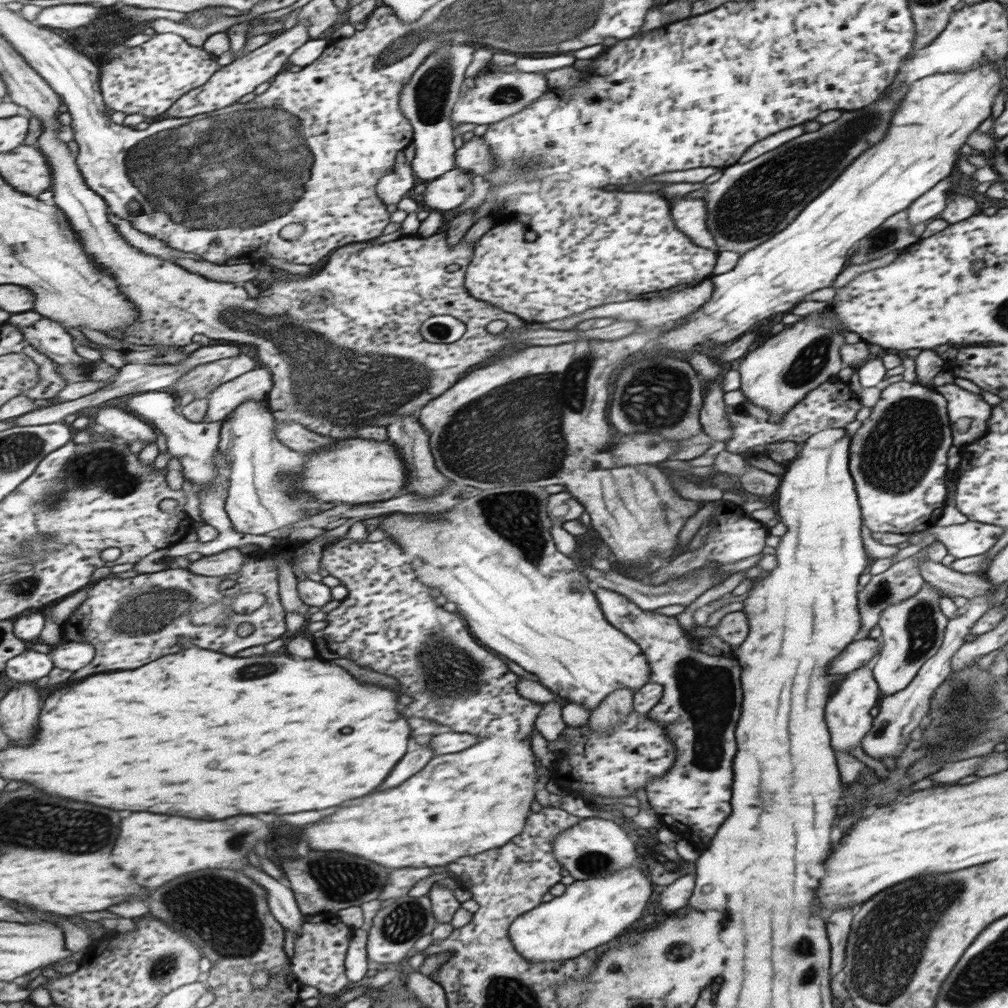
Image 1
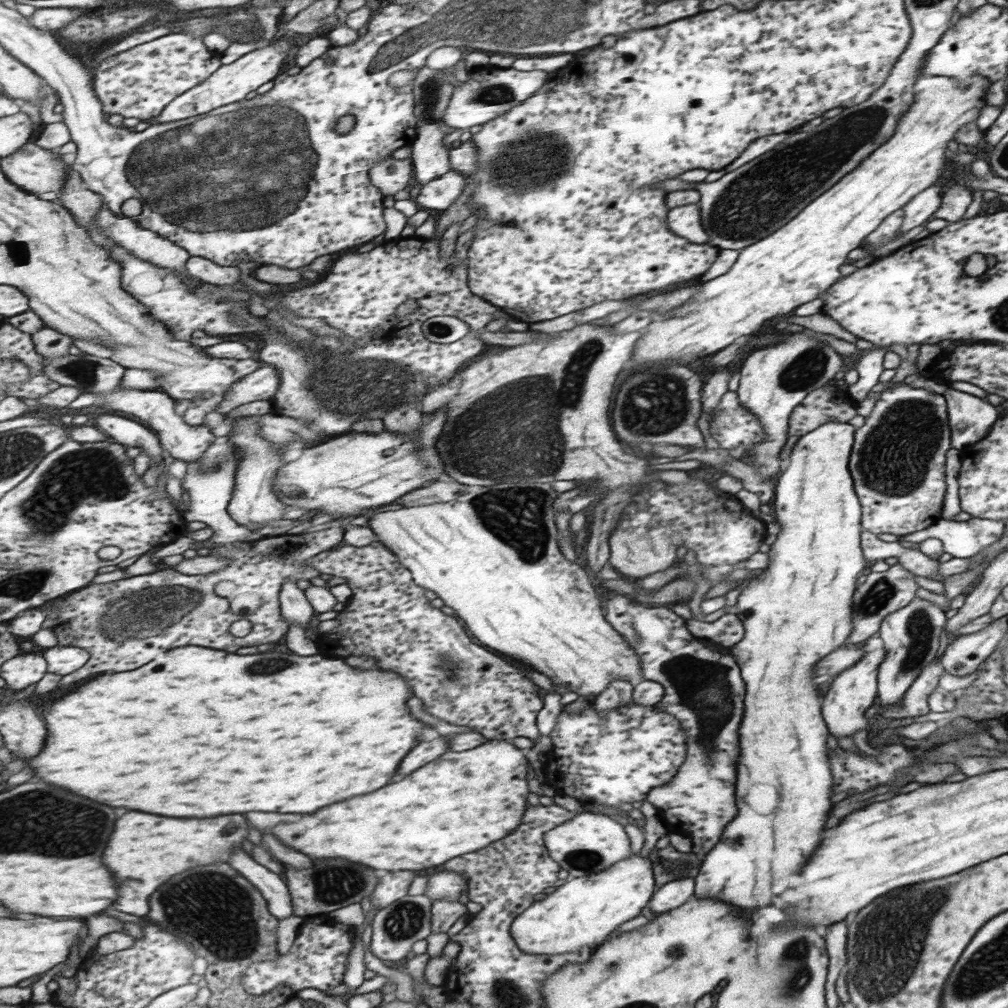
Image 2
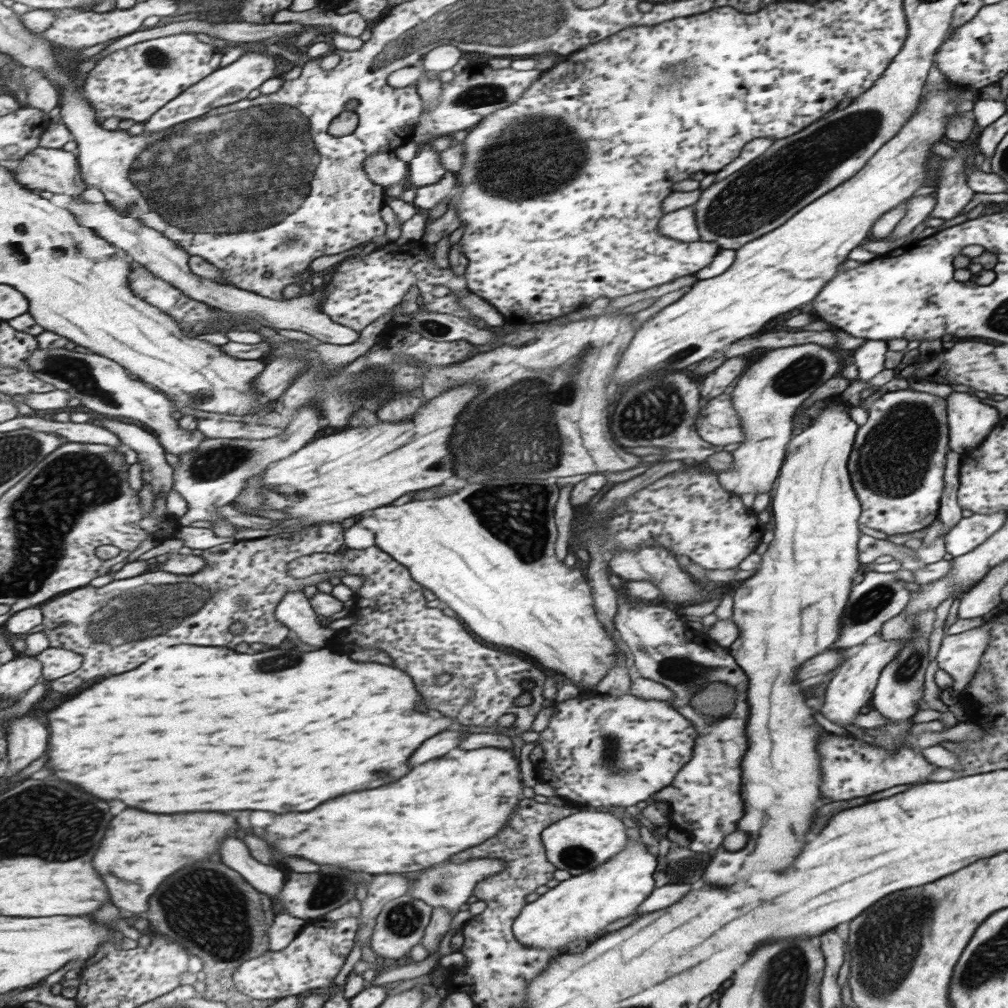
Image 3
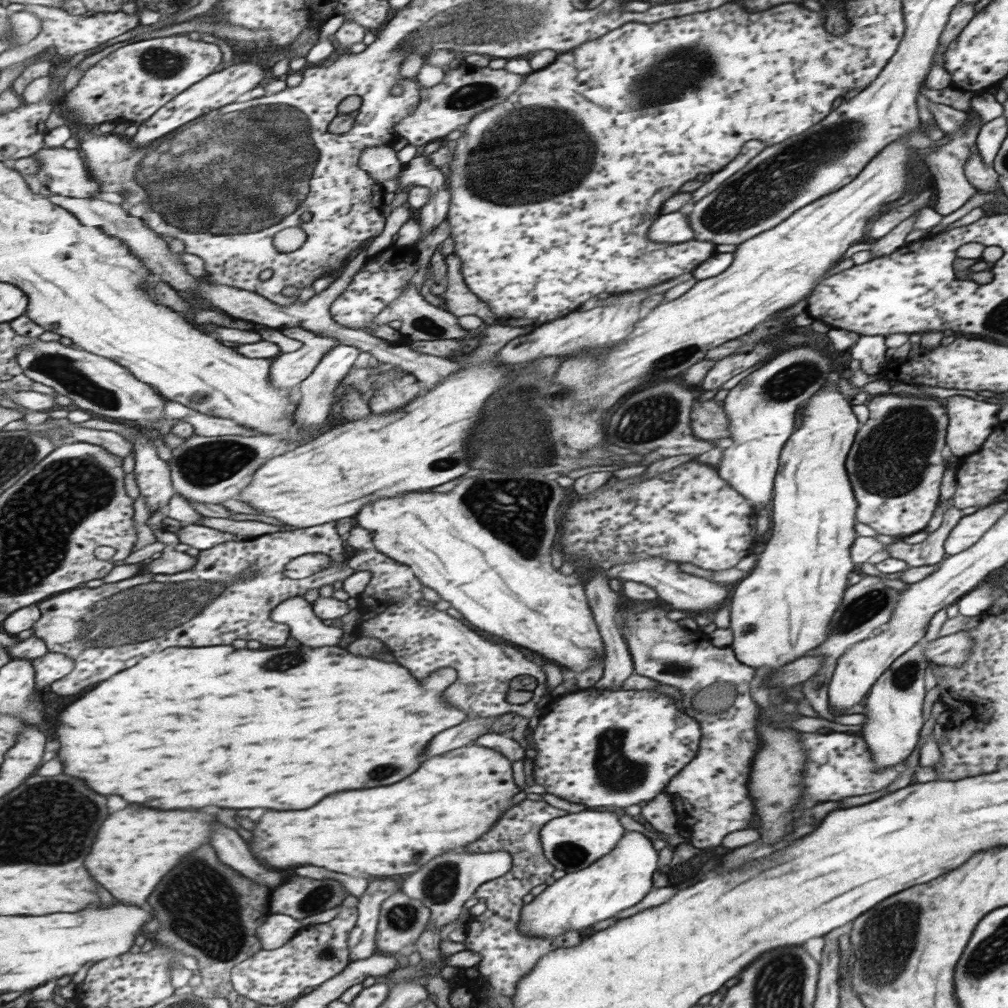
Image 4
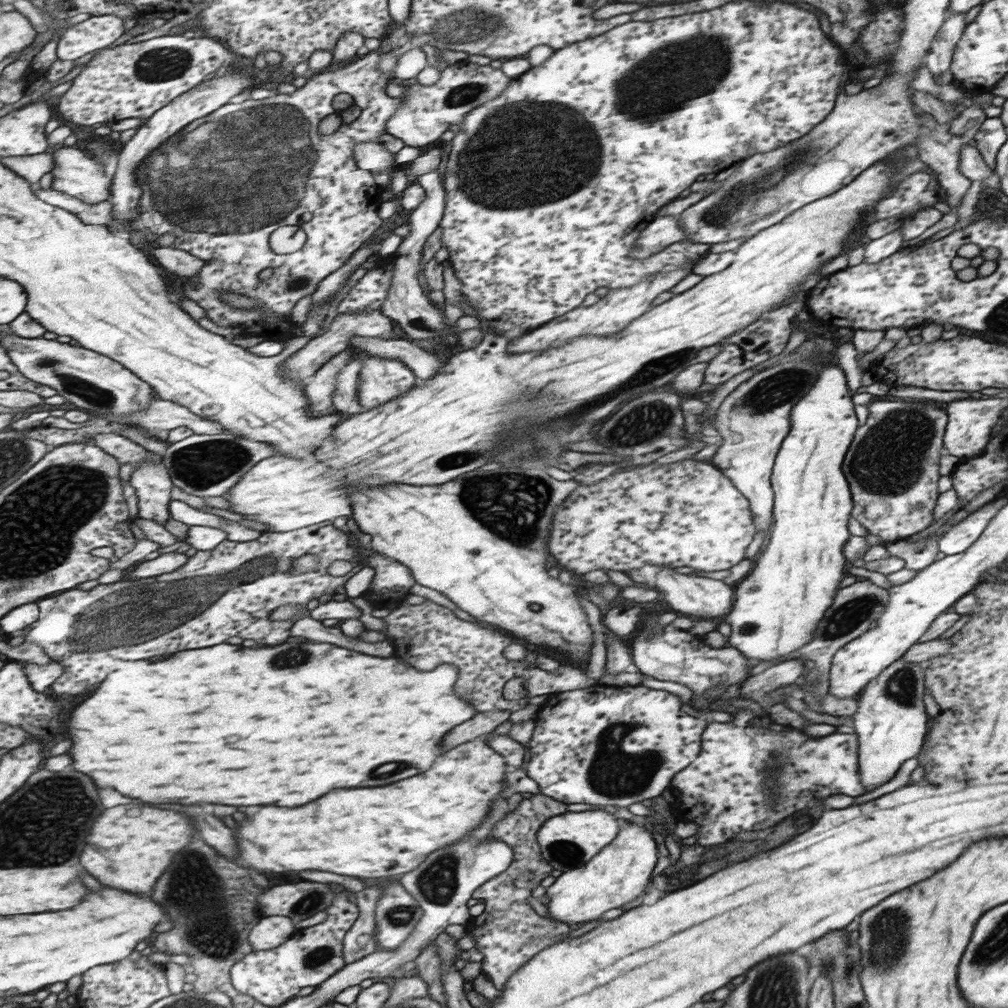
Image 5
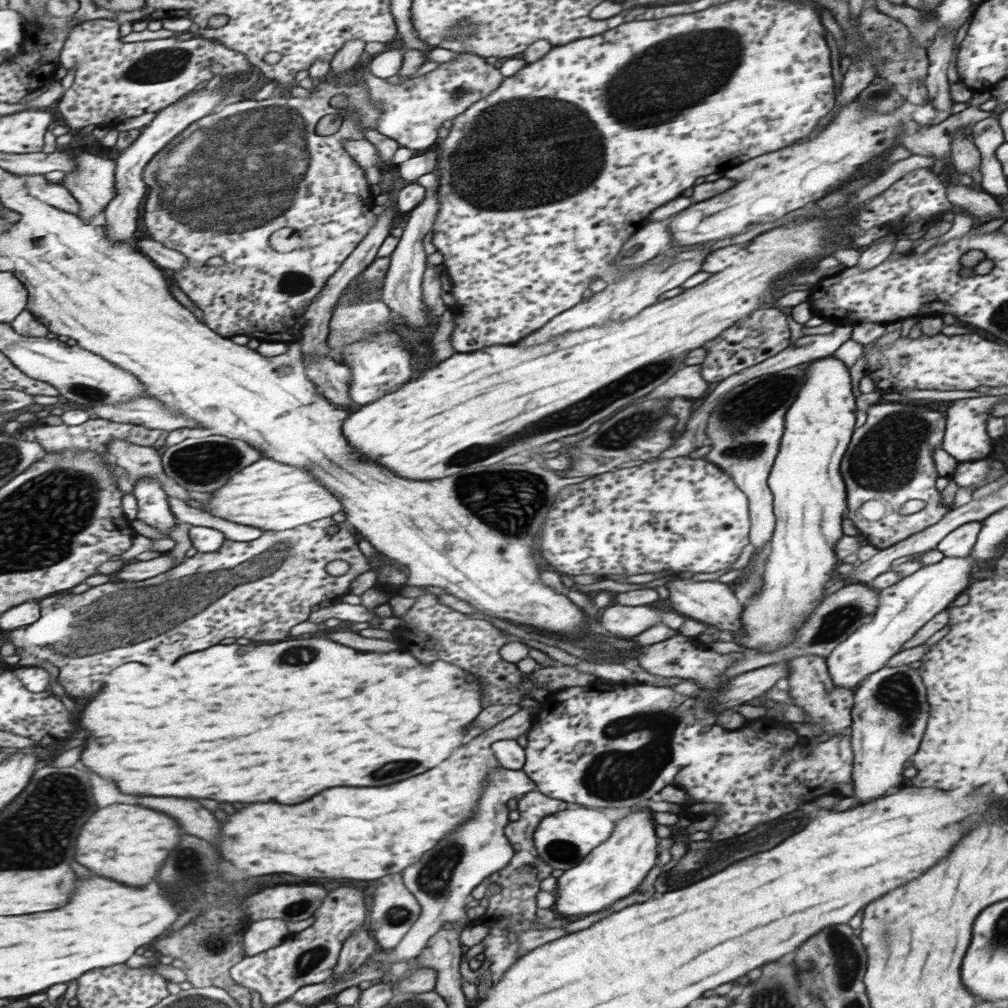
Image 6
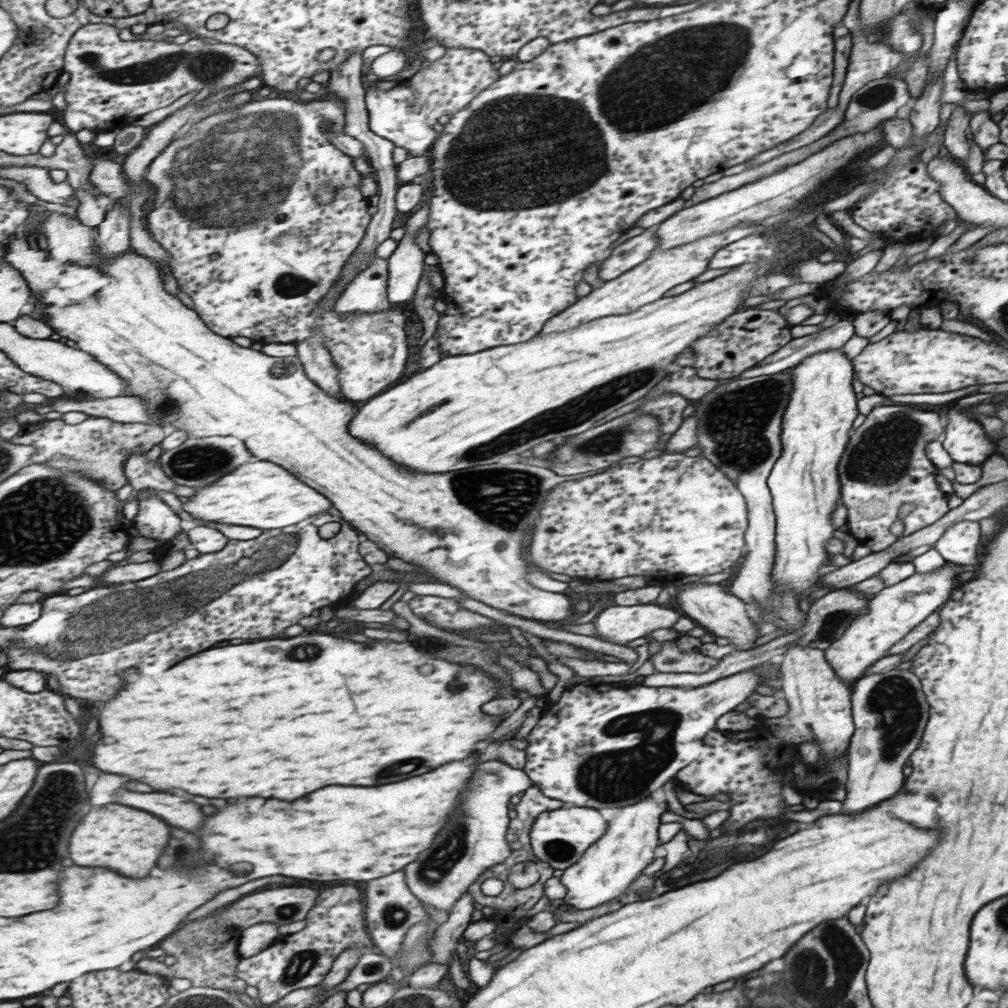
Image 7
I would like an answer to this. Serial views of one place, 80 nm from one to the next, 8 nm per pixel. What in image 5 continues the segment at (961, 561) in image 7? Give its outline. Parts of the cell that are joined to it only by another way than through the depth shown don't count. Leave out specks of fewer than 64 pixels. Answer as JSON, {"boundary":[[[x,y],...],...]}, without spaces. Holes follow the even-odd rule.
{"boundary":[[[987,503],[976,512],[969,514],[959,524],[947,529],[938,539],[938,552],[942,556],[951,556],[965,550],[972,542],[975,542],[975,539],[985,529],[987,522],[995,516],[1000,507],[999,503]]]}

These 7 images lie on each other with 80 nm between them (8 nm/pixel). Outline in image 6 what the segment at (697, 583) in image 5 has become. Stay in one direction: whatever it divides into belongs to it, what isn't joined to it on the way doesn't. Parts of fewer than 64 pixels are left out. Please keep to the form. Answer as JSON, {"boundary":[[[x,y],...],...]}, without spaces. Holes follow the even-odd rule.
{"boundary":[[[668,580],[664,584],[668,592],[671,608],[684,617],[697,620],[705,625],[715,626],[718,630],[727,630],[733,636],[737,631],[743,631],[740,616],[741,604],[733,596],[733,592],[718,581]]]}

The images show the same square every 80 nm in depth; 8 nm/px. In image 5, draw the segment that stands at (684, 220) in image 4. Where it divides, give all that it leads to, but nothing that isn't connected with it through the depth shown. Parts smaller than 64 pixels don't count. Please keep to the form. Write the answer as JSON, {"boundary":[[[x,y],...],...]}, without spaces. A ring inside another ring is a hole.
{"boundary":[[[659,215],[645,225],[645,230],[636,243],[636,246],[639,245],[640,248],[634,248],[631,255],[639,264],[645,257],[654,255],[670,244],[679,243],[682,240],[684,240],[684,232],[681,230],[677,217]]]}

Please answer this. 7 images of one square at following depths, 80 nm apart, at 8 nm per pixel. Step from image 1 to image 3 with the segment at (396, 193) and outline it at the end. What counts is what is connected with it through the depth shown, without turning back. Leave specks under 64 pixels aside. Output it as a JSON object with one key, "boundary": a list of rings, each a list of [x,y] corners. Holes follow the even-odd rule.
{"boundary":[[[395,151],[378,152],[369,156],[365,168],[371,181],[389,188],[393,184],[406,185],[410,163],[399,160]]]}

